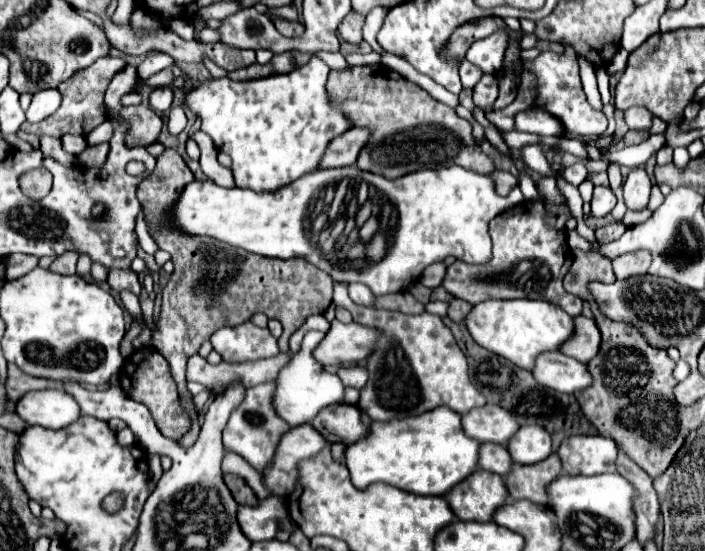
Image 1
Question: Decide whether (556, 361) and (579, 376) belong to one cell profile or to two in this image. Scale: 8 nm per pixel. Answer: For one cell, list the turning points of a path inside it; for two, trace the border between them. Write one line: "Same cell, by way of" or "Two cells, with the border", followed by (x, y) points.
Same cell, by way of (569, 361)

